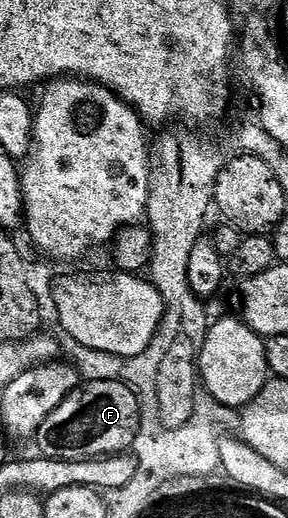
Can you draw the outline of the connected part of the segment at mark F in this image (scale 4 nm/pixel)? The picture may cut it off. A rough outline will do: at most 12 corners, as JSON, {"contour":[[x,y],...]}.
{"contour":[[121,380],[72,390],[40,425],[37,452],[91,461],[125,453],[138,394]]}

